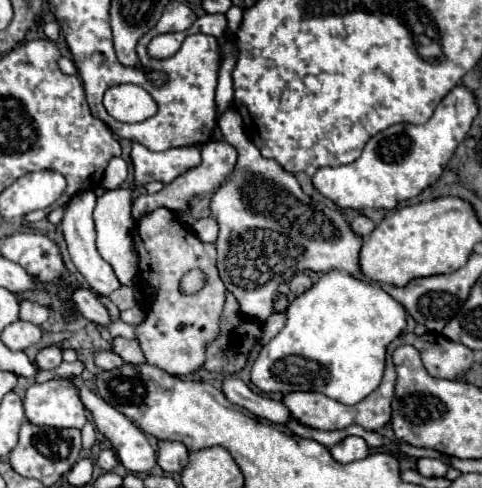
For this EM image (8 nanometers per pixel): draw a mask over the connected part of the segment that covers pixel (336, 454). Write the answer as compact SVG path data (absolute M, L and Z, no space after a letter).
M349 436L331 448L331 456L341 464L349 464L367 456L367 444L359 436Z

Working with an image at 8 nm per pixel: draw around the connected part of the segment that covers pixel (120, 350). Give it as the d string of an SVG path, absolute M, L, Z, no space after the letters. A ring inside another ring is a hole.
M113 338L111 342L111 350L123 358L123 362L127 364L143 364L145 362L145 356L139 348L139 342L137 340L125 340L125 338Z

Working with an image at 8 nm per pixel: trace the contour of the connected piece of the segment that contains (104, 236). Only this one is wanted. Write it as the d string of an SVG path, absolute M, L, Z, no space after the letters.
M115 188L105 190L103 196L97 198L97 206L93 212L95 230L97 230L97 250L111 264L121 284L135 284L139 280L139 268L137 268L137 256L133 250L133 228L135 220L131 216L133 206L133 188Z

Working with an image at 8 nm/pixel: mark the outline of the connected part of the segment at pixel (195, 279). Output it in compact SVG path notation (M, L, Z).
M187 272L183 276L183 292L199 292L199 288L203 288L203 272Z

